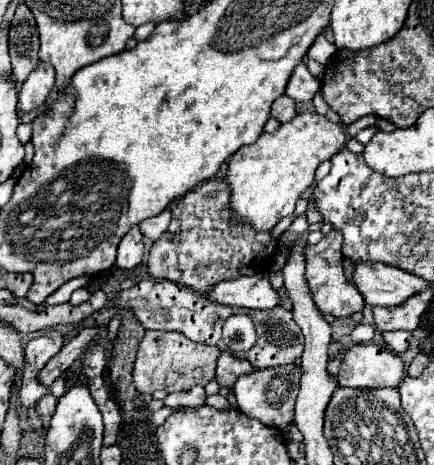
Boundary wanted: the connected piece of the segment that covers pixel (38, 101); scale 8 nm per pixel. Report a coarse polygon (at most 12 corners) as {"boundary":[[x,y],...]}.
{"boundary":[[38,68],[20,86],[20,110],[46,104],[54,88],[54,68]]}

